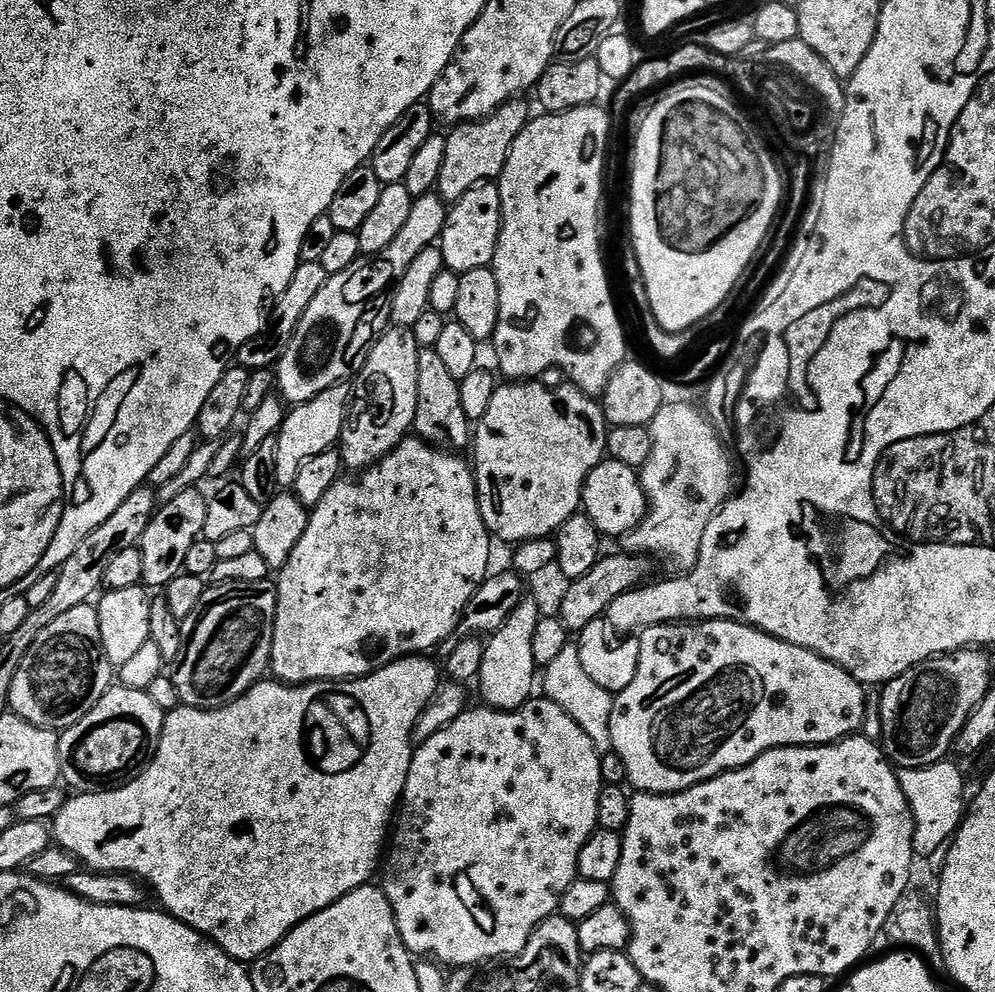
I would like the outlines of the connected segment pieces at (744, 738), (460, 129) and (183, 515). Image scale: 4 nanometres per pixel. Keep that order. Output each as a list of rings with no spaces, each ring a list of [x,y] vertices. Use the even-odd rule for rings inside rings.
[[[701,620],[699,622],[677,622],[674,624],[656,624],[639,633],[641,657],[638,658],[637,674],[634,682],[621,692],[615,693],[610,714],[610,738],[612,751],[622,758],[628,775],[627,783],[633,784],[636,792],[658,792],[671,794],[693,788],[707,780],[720,776],[723,772],[734,772],[745,768],[762,754],[775,748],[803,748],[818,744],[834,744],[853,734],[859,733],[864,726],[864,702],[866,688],[850,675],[844,668],[838,667],[817,652],[806,650],[802,646],[787,644],[766,635],[758,628],[740,624],[737,620]]]
[[[523,99],[507,100],[493,115],[484,120],[469,120],[467,124],[457,124],[446,136],[446,158],[442,161],[442,174],[438,178],[435,191],[445,204],[451,206],[479,184],[499,181],[506,166],[508,151],[514,146],[518,134],[530,119]]]
[[[194,487],[178,494],[178,498],[173,498],[171,502],[160,504],[152,515],[152,521],[146,526],[138,547],[142,554],[143,583],[149,589],[163,590],[175,576],[181,575],[190,546],[203,537],[209,497],[203,496],[200,491],[199,487]]]

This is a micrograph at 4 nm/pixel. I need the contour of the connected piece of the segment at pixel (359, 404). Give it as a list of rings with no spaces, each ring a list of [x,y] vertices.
[[[392,326],[377,338],[368,351],[366,362],[350,388],[348,417],[342,426],[338,445],[345,469],[371,468],[386,454],[393,452],[413,431],[418,410],[420,350],[411,330]]]

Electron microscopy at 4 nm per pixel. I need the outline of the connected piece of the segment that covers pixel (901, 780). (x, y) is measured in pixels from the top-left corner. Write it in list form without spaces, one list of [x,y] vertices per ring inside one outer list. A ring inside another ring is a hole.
[[[945,758],[925,768],[896,768],[898,786],[902,786],[902,794],[906,794],[906,802],[910,806],[910,814],[914,818],[914,842],[912,850],[918,856],[937,855],[936,851],[943,849],[955,837],[960,824],[964,821],[966,811],[966,796],[964,800],[964,772],[955,764],[952,758]]]

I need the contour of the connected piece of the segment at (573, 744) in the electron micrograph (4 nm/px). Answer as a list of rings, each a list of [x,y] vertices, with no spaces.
[[[533,698],[513,712],[498,712],[487,706],[479,707],[480,708],[469,707],[461,716],[454,718],[454,722],[450,722],[442,730],[438,730],[438,734],[434,734],[434,738],[423,741],[423,743],[413,751],[412,761],[410,762],[410,774],[406,778],[404,795],[400,798],[398,815],[394,820],[394,831],[390,836],[391,847],[387,849],[386,855],[382,860],[382,876],[384,872],[382,887],[386,898],[390,902],[390,906],[394,910],[398,934],[402,938],[404,945],[408,947],[413,957],[431,958],[433,961],[439,962],[444,966],[453,964],[451,967],[456,970],[465,968],[471,964],[496,962],[501,958],[517,956],[526,946],[526,942],[532,939],[533,930],[535,930],[542,921],[547,920],[549,916],[557,915],[560,903],[562,902],[562,894],[566,894],[566,890],[578,879],[576,875],[576,871],[578,870],[578,854],[582,850],[582,846],[586,846],[586,842],[591,838],[593,832],[595,832],[598,827],[596,823],[598,798],[600,797],[600,789],[605,787],[605,782],[602,778],[602,770],[600,769],[601,753],[596,751],[594,742],[590,742],[590,734],[586,734],[586,730],[582,730],[582,726],[578,726],[578,722],[574,722],[574,718],[570,718],[570,714],[566,714],[566,710],[562,710],[562,706],[558,706],[553,700],[547,698]]]

